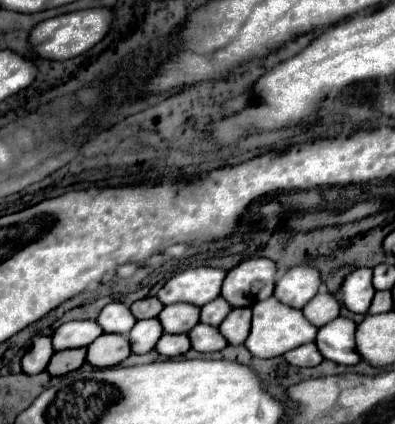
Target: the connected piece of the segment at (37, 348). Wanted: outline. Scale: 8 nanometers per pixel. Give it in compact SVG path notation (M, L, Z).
M36 337L30 351L22 357L22 371L30 373L30 375L44 371L48 361L52 359L52 355L54 355L52 339L50 337Z

